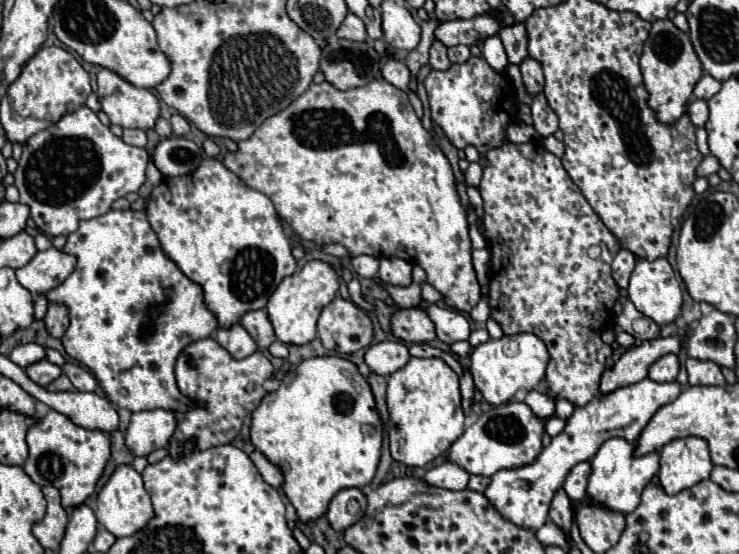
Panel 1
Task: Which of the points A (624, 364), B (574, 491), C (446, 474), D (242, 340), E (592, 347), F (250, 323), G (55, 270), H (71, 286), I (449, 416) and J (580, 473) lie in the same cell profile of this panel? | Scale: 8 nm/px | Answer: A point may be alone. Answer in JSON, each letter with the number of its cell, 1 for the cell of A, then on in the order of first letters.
{"A":1,"B":2,"C":3,"D":4,"E":5,"F":6,"G":7,"H":8,"I":9,"J":2}

